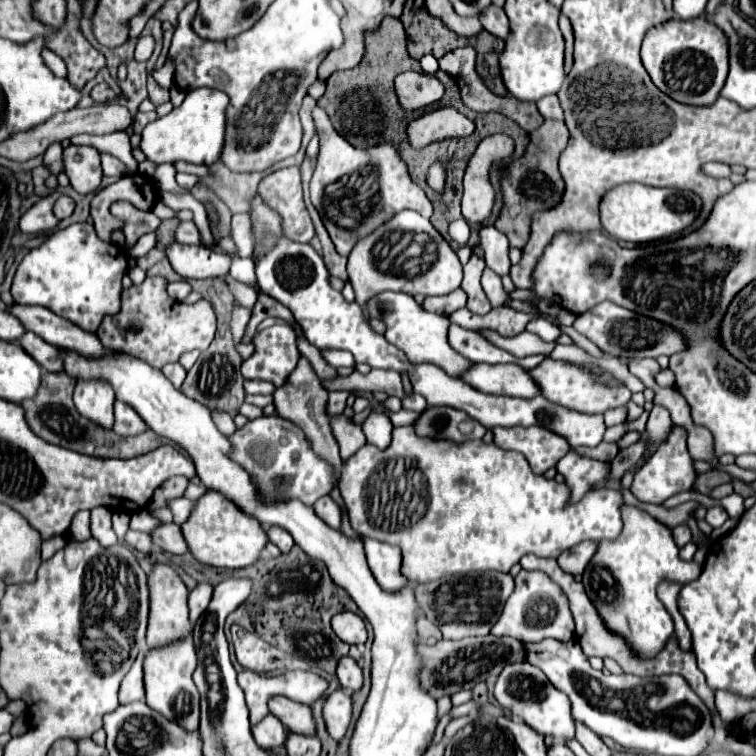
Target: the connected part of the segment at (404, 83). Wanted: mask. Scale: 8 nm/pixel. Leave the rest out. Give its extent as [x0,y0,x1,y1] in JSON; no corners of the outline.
[394,72,444,110]

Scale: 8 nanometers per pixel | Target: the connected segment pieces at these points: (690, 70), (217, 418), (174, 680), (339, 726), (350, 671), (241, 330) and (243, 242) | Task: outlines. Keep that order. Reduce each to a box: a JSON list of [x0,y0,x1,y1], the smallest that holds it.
[[642,14,728,106],[212,410,237,436],[144,638,200,730],[322,690,352,740],[336,656,362,692],[230,308,250,344],[232,218,254,256]]

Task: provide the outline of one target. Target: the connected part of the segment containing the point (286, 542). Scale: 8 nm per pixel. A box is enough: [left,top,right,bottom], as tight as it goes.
[268,526,294,552]

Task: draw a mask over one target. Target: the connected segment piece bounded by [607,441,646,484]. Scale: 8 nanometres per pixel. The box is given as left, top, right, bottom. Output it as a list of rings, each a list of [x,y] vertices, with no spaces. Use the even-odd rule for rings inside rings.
[[[638,441],[630,447],[621,450],[611,461],[611,474],[608,476],[607,480],[621,484],[621,477],[625,474],[626,470],[641,459],[645,451],[645,446],[646,442]]]

